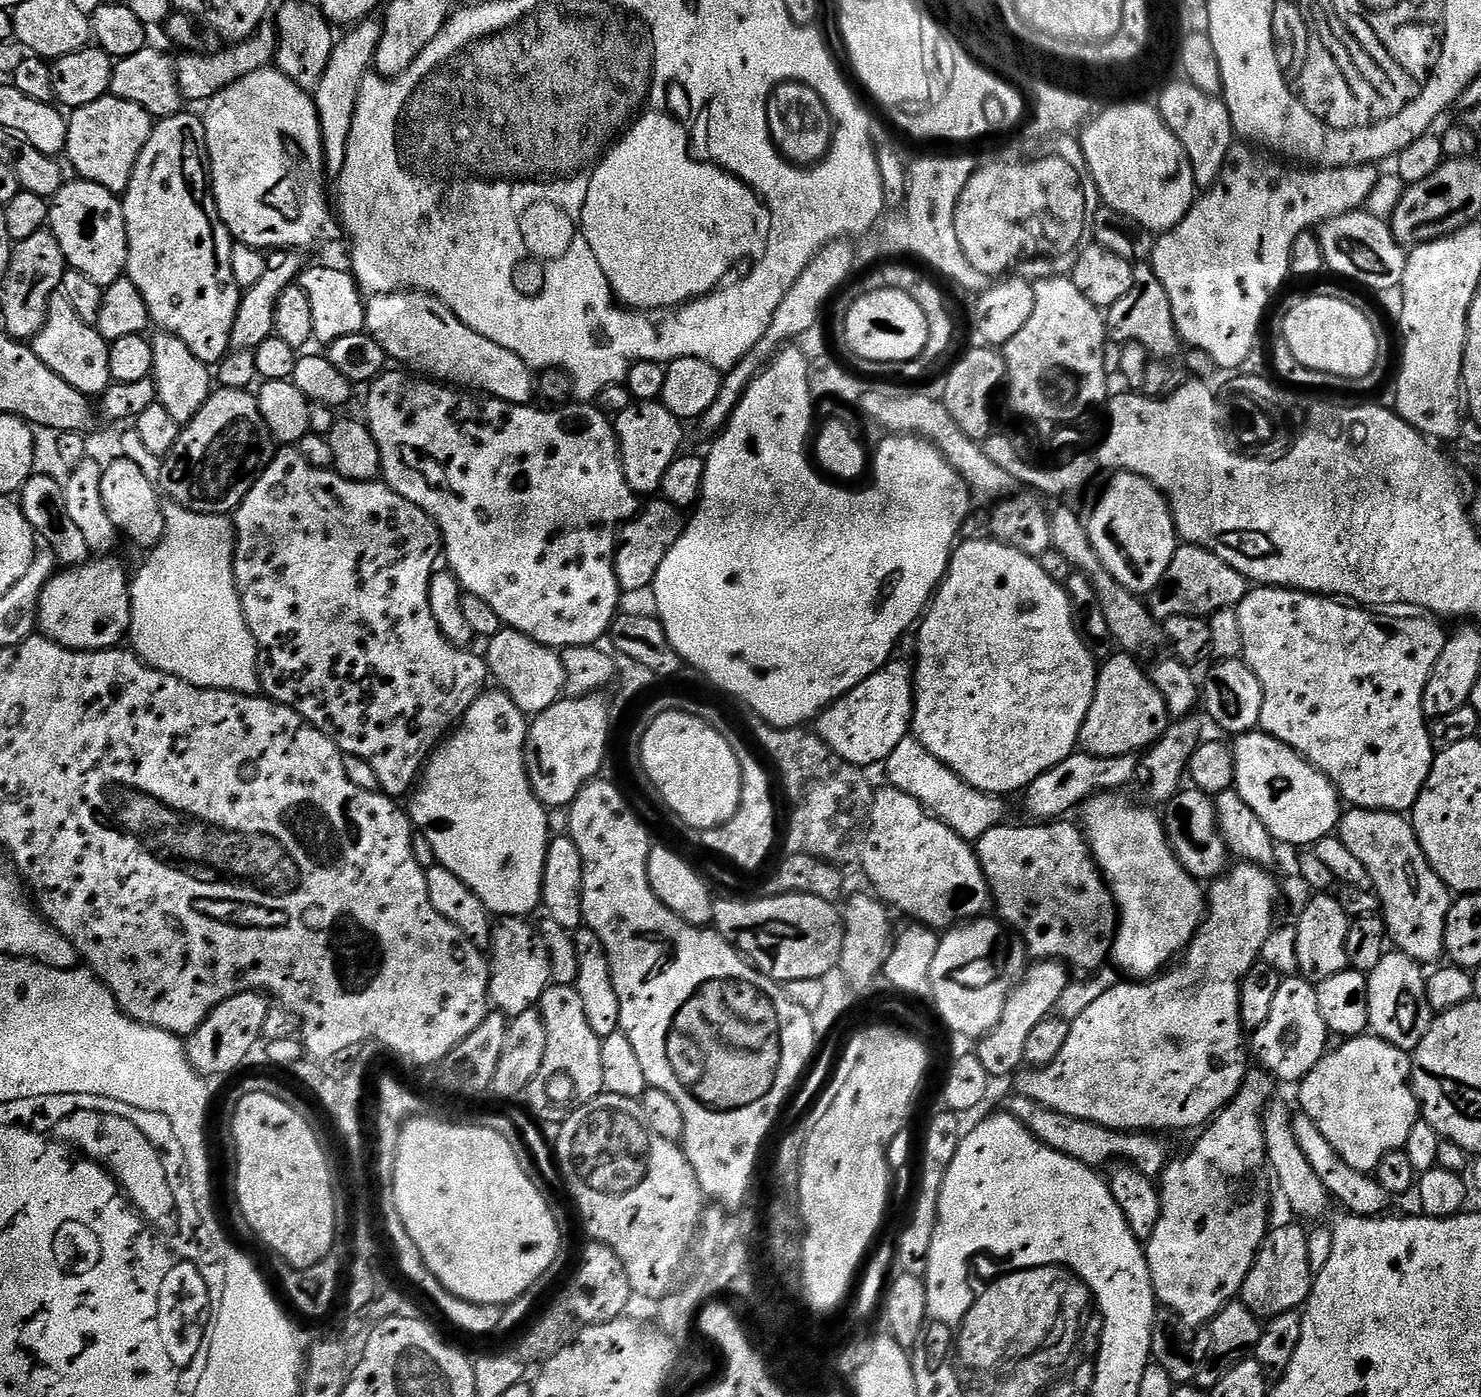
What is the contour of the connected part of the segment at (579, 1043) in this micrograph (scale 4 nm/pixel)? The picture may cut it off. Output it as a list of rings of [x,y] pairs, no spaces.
[[[549,984],[542,994],[538,1011],[546,1026],[546,1058],[542,1058],[542,1066],[532,1079],[526,1101],[536,1111],[538,1119],[556,1126],[575,1108],[581,1108],[604,1092],[602,1038],[590,1030],[586,1006],[582,1006],[582,994],[578,994],[573,985]]]

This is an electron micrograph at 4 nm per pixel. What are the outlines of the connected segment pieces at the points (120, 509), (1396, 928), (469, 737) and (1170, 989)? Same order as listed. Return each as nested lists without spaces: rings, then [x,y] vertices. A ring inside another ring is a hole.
[[[117,458],[103,465],[102,502],[110,522],[114,522],[117,533],[128,540],[133,540],[143,550],[151,550],[164,537],[164,514],[162,496],[154,483],[153,477],[142,471],[133,460]]]
[[[1349,807],[1340,817],[1338,825],[1340,840],[1358,857],[1358,862],[1366,866],[1370,874],[1372,888],[1380,899],[1384,925],[1388,928],[1388,939],[1399,951],[1414,958],[1421,966],[1435,965],[1439,956],[1445,955],[1446,918],[1452,909],[1453,893],[1442,882],[1442,878],[1430,866],[1426,854],[1412,829],[1412,821],[1398,812],[1383,812],[1373,808]]]
[[[485,690],[469,706],[458,727],[428,757],[426,767],[411,793],[412,805],[406,811],[418,832],[425,835],[433,847],[439,867],[453,872],[497,917],[527,917],[527,912],[539,909],[540,891],[544,881],[544,863],[548,853],[550,833],[549,809],[534,794],[524,764],[524,743],[528,741],[529,717],[506,693]]]
[[[1236,862],[1225,871],[1223,876],[1217,876],[1215,880],[1211,881],[1206,892],[1204,922],[1196,937],[1184,949],[1179,963],[1161,972],[1159,976],[1152,977],[1151,980],[1116,984],[1113,988],[1106,989],[1097,1000],[1090,1001],[1085,1006],[1084,1013],[1077,1020],[1071,1021],[1070,1038],[1066,1038],[1066,1046],[1062,1046],[1062,1050],[1054,1058],[1054,1062],[1050,1062],[1045,1068],[1024,1070],[1028,1072],[1019,1073],[1019,1076],[1021,1075],[1019,1095],[1029,1096],[1034,1102],[1038,1102],[1050,1110],[1058,1110],[1067,1116],[1082,1118],[1086,1122],[1101,1124],[1104,1128],[1119,1130],[1125,1134],[1140,1134],[1145,1130],[1164,1134],[1160,1132],[1180,1132],[1183,1128],[1197,1127],[1196,1129],[1199,1129],[1201,1126],[1207,1125],[1217,1113],[1227,1108],[1228,1103],[1238,1094],[1244,1076],[1250,1067],[1250,1056],[1246,1051],[1246,1032],[1240,1022],[1240,987],[1246,974],[1260,960],[1262,942],[1266,942],[1266,938],[1270,938],[1270,934],[1278,926],[1276,907],[1280,904],[1280,884],[1271,876],[1272,874],[1269,869],[1261,868],[1259,864]]]

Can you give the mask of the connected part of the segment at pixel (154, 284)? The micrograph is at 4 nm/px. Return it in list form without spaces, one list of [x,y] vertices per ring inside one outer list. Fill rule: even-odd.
[[[182,110],[176,116],[155,121],[150,138],[134,166],[130,186],[122,194],[124,221],[128,231],[127,279],[138,286],[148,304],[148,312],[157,329],[182,338],[186,346],[209,366],[219,365],[232,348],[232,331],[242,306],[242,289],[234,278],[233,239],[218,214],[210,191],[210,172],[206,167],[208,147],[203,119]]]

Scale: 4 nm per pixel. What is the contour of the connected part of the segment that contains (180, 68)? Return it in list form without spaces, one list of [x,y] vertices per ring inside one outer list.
[[[265,22],[260,25],[255,34],[247,36],[244,40],[229,43],[221,52],[209,56],[200,56],[197,52],[181,55],[182,58],[176,60],[176,73],[185,101],[210,101],[222,90],[234,86],[234,82],[267,69],[273,63],[277,43],[278,31],[275,23]]]

